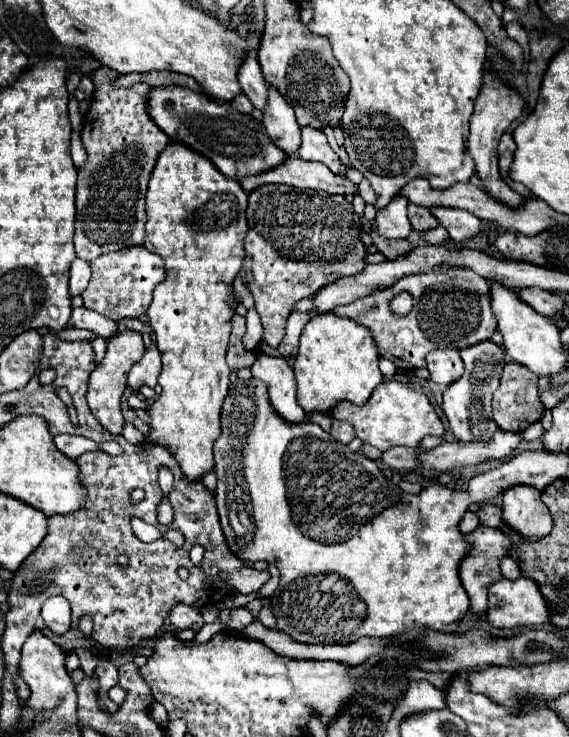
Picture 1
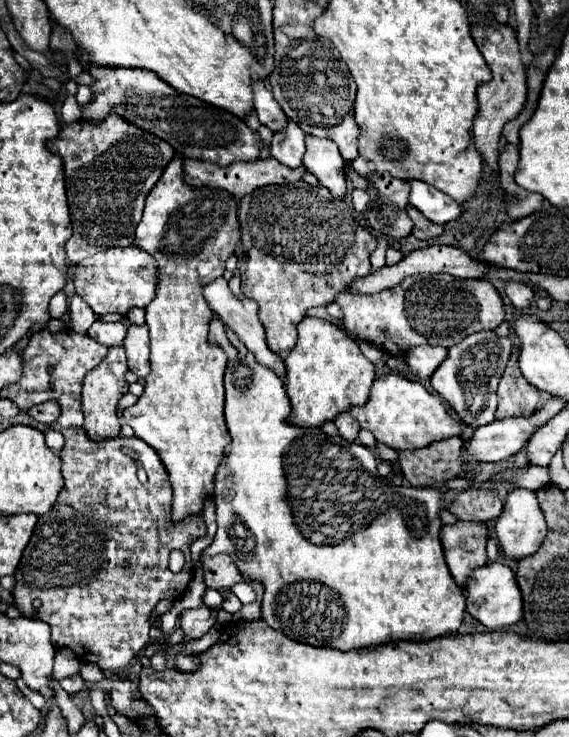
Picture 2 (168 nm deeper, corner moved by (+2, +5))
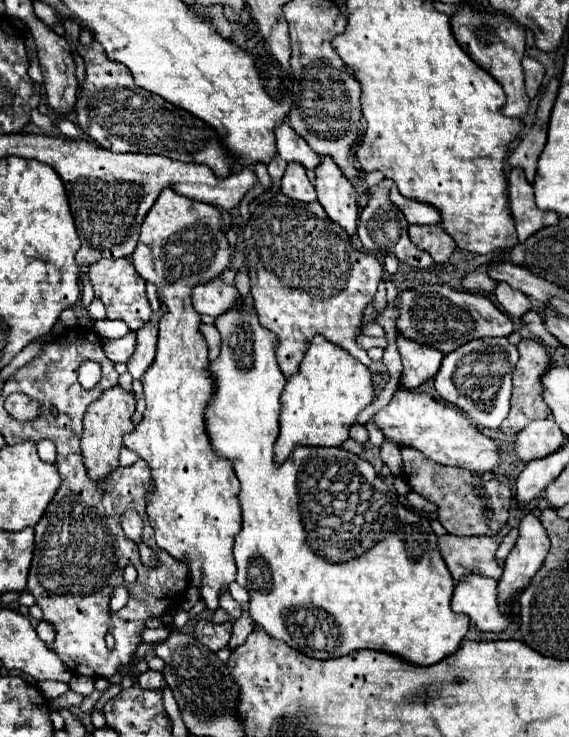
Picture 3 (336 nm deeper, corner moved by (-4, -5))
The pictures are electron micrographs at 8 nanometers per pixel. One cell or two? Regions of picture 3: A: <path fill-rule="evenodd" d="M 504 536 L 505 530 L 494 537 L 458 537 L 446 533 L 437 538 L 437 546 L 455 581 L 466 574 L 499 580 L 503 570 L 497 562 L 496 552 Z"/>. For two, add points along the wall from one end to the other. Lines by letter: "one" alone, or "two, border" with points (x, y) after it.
A: one

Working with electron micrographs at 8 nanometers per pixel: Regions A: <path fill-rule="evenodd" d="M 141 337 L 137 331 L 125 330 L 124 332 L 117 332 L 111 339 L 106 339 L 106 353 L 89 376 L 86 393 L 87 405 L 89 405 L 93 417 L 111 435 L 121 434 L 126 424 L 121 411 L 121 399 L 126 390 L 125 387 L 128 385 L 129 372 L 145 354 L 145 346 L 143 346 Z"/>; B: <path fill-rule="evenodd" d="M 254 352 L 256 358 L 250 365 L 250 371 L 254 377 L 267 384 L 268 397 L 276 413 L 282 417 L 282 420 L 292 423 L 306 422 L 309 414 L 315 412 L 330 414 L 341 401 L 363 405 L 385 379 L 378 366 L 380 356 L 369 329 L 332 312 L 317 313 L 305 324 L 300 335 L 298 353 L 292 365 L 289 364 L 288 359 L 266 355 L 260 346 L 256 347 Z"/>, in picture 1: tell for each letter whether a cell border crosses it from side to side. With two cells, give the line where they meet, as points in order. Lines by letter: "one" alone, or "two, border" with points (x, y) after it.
A: one
B: two, border (291, 365), (295, 380), (295, 400), (307, 416)

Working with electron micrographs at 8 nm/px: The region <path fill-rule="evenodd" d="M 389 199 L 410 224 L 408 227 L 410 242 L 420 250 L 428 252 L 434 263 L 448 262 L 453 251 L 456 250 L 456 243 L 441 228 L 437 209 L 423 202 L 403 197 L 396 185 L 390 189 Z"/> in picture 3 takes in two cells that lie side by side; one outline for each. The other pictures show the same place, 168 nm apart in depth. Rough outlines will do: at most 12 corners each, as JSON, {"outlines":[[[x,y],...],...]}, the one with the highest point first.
{"outlines":[[[396,185],[389,199],[410,225],[440,224],[437,209],[403,197]],[[440,224],[410,225],[410,242],[434,263],[448,262],[455,240]]]}

